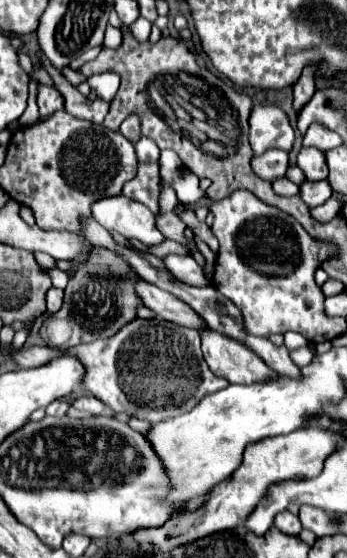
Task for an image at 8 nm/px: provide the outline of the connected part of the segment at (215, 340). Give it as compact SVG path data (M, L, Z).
M204 329L202 337L202 353L218 377L228 379L230 383L254 383L256 379L268 379L268 375L276 375L252 349L244 343L226 337L218 331Z

